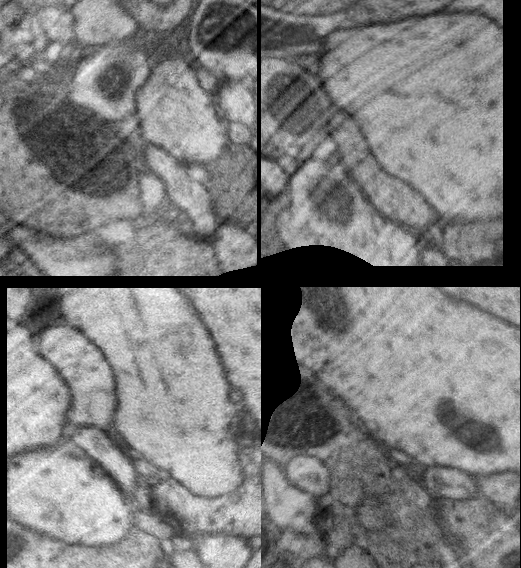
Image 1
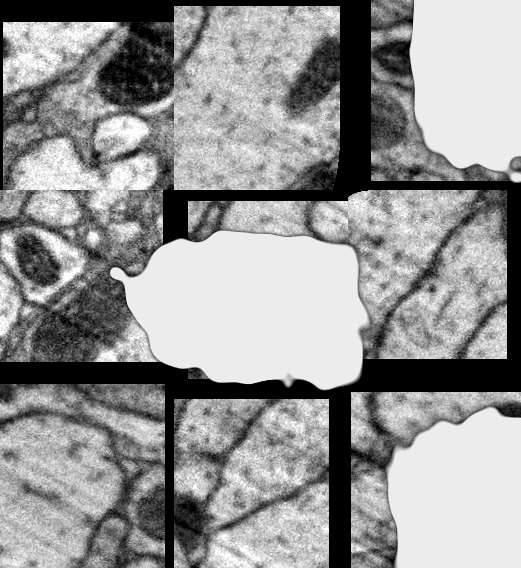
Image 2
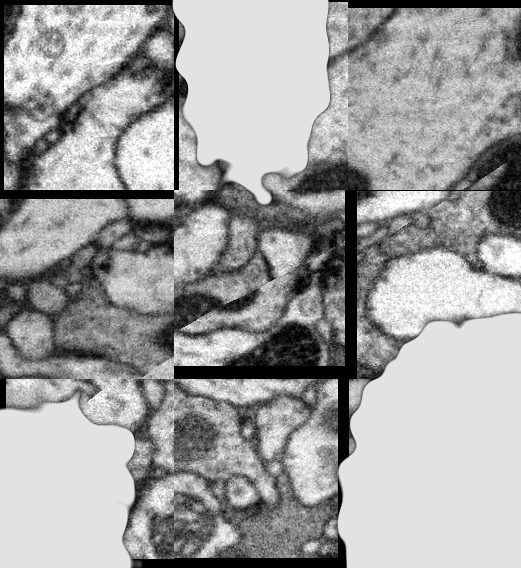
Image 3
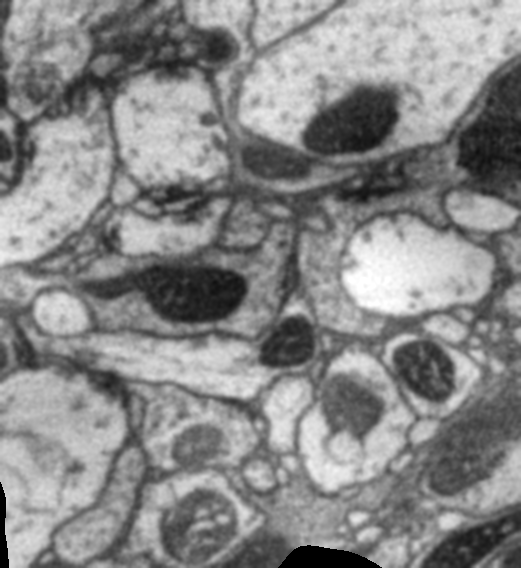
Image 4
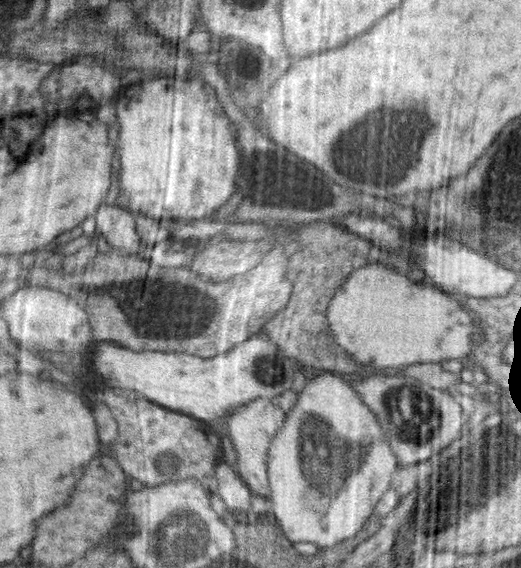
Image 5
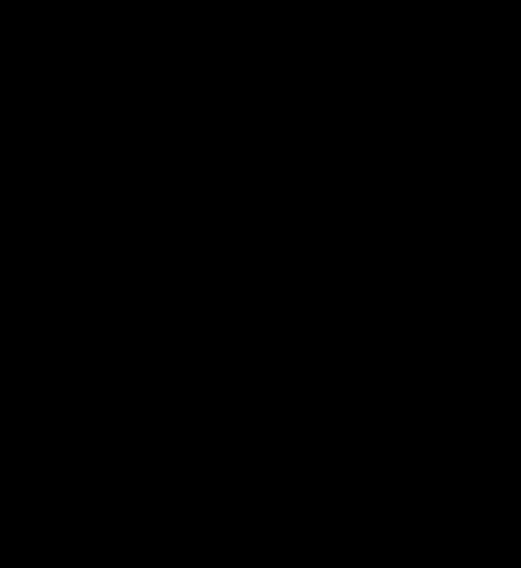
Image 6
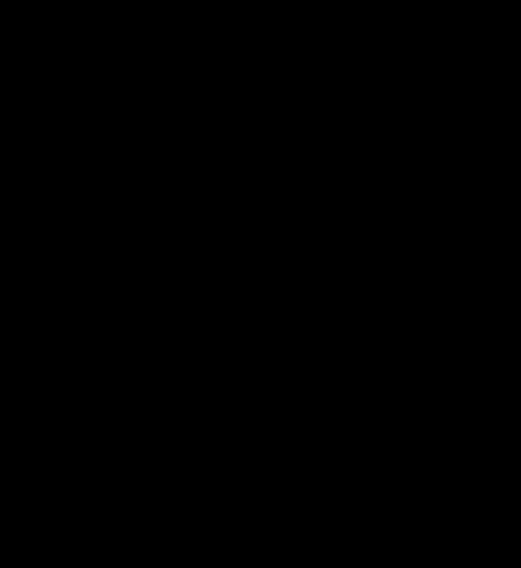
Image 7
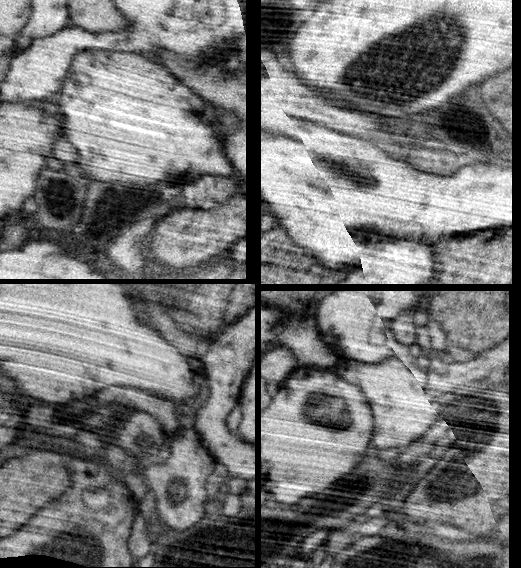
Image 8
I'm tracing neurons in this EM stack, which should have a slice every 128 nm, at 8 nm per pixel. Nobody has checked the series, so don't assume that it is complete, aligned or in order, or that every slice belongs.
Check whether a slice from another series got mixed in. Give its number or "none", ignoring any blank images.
none

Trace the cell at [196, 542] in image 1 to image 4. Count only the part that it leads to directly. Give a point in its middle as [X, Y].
[56, 312]

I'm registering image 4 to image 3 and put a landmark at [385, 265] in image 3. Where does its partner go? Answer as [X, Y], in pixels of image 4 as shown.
[362, 237]

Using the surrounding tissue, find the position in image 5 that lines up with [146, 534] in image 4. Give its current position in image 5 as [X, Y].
[128, 543]

